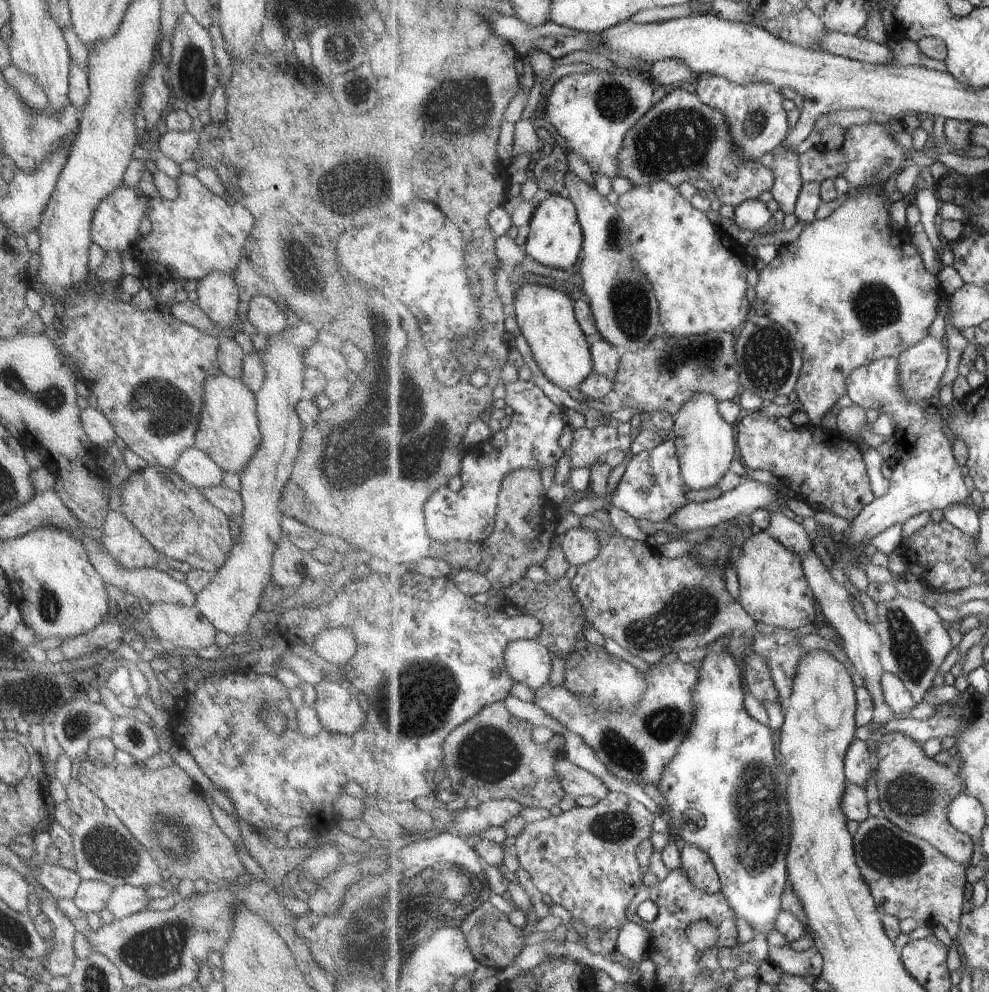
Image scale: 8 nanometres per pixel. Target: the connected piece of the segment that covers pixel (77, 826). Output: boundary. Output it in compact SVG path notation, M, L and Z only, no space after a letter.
M71 778L64 789L67 794L65 806L79 817L79 821L73 824L69 836L73 846L71 858L75 862L74 872L80 881L93 880L111 887L129 885L143 888L149 884L161 885L159 866L147 854L147 850L143 850L143 846L139 846L139 842L132 838L129 830L111 810L75 778Z

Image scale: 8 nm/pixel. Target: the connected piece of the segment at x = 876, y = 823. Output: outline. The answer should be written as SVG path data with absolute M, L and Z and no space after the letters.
M884 815L860 823L854 834L855 859L883 916L911 918L920 924L945 927L954 942L962 930L967 868L948 858L927 840L896 826Z

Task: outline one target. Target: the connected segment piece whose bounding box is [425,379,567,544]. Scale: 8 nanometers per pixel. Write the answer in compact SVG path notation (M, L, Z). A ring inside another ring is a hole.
M517 379L505 384L504 388L504 400L512 416L510 425L479 448L478 458L477 448L462 458L462 487L458 492L443 486L433 492L425 504L427 532L437 542L486 542L497 528L494 512L499 504L503 480L518 469L536 469L545 474L547 468L557 468L559 460L565 456L565 450L559 444L567 426L562 408L553 404L553 400L533 381Z

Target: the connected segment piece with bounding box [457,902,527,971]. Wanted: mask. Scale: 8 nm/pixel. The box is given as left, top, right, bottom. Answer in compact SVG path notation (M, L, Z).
M487 902L478 910L470 913L461 923L457 923L460 930L466 935L470 950L474 952L478 962L495 971L513 966L515 959L527 946L525 944L525 930L517 928L507 916L508 914L499 912L495 906Z

